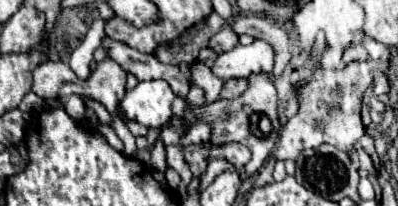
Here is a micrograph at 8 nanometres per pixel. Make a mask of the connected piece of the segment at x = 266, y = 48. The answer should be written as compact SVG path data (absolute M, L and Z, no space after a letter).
M254 39L250 45L236 45L220 53L212 65L212 73L220 79L250 77L252 73L270 73L274 65L274 49L264 39Z

